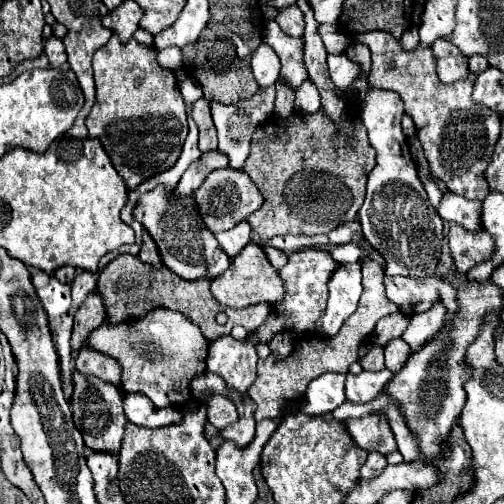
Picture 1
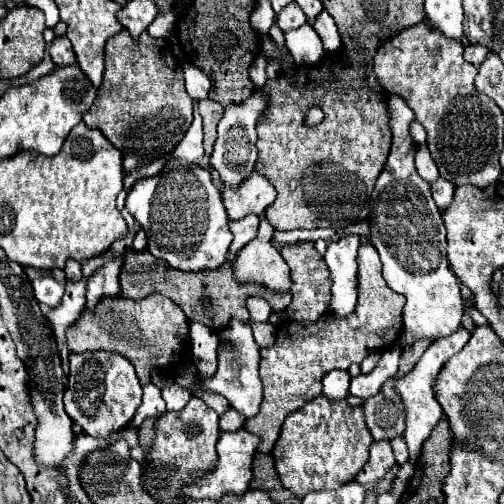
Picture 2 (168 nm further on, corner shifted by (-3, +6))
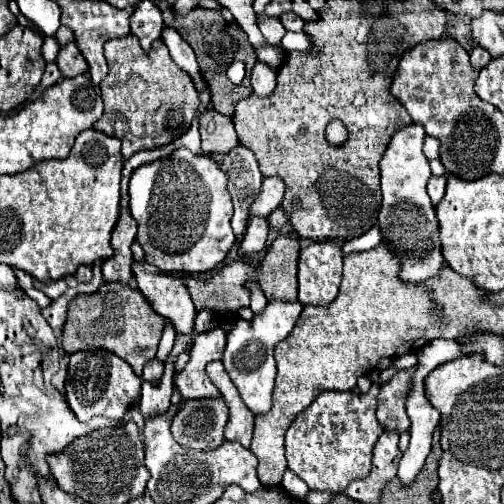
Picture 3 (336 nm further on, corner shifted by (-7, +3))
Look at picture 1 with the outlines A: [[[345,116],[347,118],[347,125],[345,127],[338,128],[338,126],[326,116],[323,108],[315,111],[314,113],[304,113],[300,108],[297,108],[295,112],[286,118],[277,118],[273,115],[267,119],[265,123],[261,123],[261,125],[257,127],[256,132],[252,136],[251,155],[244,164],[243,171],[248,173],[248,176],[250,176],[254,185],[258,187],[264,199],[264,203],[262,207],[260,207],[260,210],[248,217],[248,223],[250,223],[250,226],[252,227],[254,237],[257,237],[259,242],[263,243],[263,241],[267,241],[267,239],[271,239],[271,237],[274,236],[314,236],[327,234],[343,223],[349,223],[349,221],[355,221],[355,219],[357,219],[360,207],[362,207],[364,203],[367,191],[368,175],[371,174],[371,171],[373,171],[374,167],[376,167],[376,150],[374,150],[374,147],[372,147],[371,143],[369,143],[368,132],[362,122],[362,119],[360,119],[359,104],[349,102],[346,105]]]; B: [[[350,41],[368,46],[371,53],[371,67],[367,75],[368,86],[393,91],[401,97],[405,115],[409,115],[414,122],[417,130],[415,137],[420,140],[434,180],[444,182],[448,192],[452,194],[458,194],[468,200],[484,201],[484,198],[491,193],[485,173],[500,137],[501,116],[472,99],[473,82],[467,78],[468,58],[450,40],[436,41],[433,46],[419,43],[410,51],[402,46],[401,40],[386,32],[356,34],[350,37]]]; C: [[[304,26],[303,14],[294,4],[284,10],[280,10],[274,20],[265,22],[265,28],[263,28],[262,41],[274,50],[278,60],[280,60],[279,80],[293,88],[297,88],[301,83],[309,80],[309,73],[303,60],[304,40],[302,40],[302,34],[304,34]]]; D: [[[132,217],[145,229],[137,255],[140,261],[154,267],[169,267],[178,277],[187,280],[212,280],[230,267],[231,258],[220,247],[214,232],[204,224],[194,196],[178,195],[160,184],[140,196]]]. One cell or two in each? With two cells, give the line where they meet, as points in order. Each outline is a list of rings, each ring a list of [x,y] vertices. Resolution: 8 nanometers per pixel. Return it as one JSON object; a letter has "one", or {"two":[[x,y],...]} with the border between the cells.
{"A":"one","B":{"two":[[433,46],[432,52],[436,61],[436,77],[440,81],[448,83],[466,78]]},"C":{"two":[[273,21],[289,36],[301,37]]},"D":{"two":[[145,231],[151,236],[156,245],[156,251],[163,265]]}}

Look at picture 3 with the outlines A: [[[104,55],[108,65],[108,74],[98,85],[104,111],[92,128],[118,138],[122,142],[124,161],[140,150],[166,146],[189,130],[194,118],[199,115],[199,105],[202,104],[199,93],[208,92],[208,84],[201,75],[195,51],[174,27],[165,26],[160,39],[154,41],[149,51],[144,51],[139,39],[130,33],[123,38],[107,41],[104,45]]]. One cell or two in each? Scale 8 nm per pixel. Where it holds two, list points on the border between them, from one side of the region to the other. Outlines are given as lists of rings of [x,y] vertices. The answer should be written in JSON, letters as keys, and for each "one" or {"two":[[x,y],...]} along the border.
{"A":{"two":[[159,39],[167,48],[170,57],[188,75],[198,93]]}}

